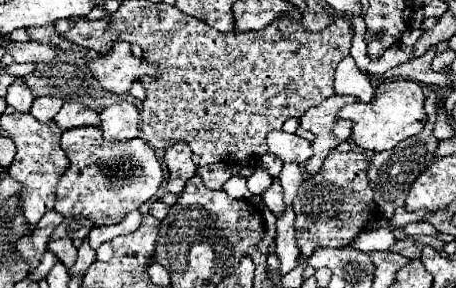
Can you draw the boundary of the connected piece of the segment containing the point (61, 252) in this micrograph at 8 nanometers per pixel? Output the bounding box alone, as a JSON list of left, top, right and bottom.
[48,240,76,270]

